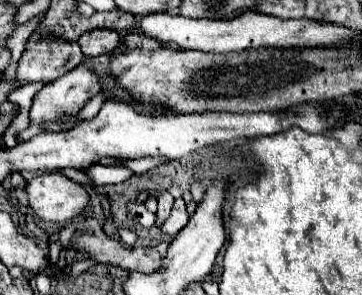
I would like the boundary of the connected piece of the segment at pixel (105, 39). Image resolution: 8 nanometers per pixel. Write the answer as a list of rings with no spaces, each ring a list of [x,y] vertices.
[[[107,29],[105,31],[91,31],[91,33],[85,33],[77,43],[79,43],[83,55],[97,57],[97,55],[107,55],[113,49],[117,49],[119,37],[115,31],[107,31]]]

